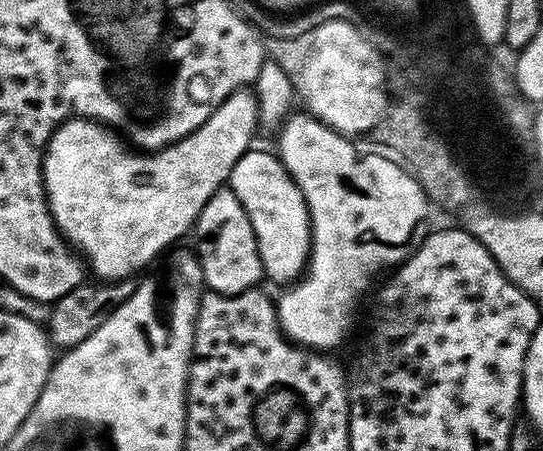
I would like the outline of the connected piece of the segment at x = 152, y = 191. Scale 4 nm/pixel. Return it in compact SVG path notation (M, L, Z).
M246 88L238 90L235 94L229 94L224 100L224 104L220 104L220 108L216 108L216 112L212 112L212 116L208 116L208 120L204 120L204 124L200 124L200 128L196 128L188 136L184 136L164 148L149 152L139 152L137 149L131 148L111 127L104 126L101 122L94 122L90 118L69 118L67 122L62 122L54 130L54 134L46 146L46 154L42 157L42 179L44 180L50 215L62 237L81 255L89 273L91 270L94 273L91 275L95 279L103 282L121 282L133 279L135 277L133 274L137 270L144 269L161 250L168 249L181 234L189 235L193 231L194 224L198 221L204 204L208 204L208 200L212 200L212 196L217 190L223 189L229 183L232 168L236 168L236 160L240 160L240 156L244 156L246 151L255 145L254 133L259 132L259 130L258 100Z

